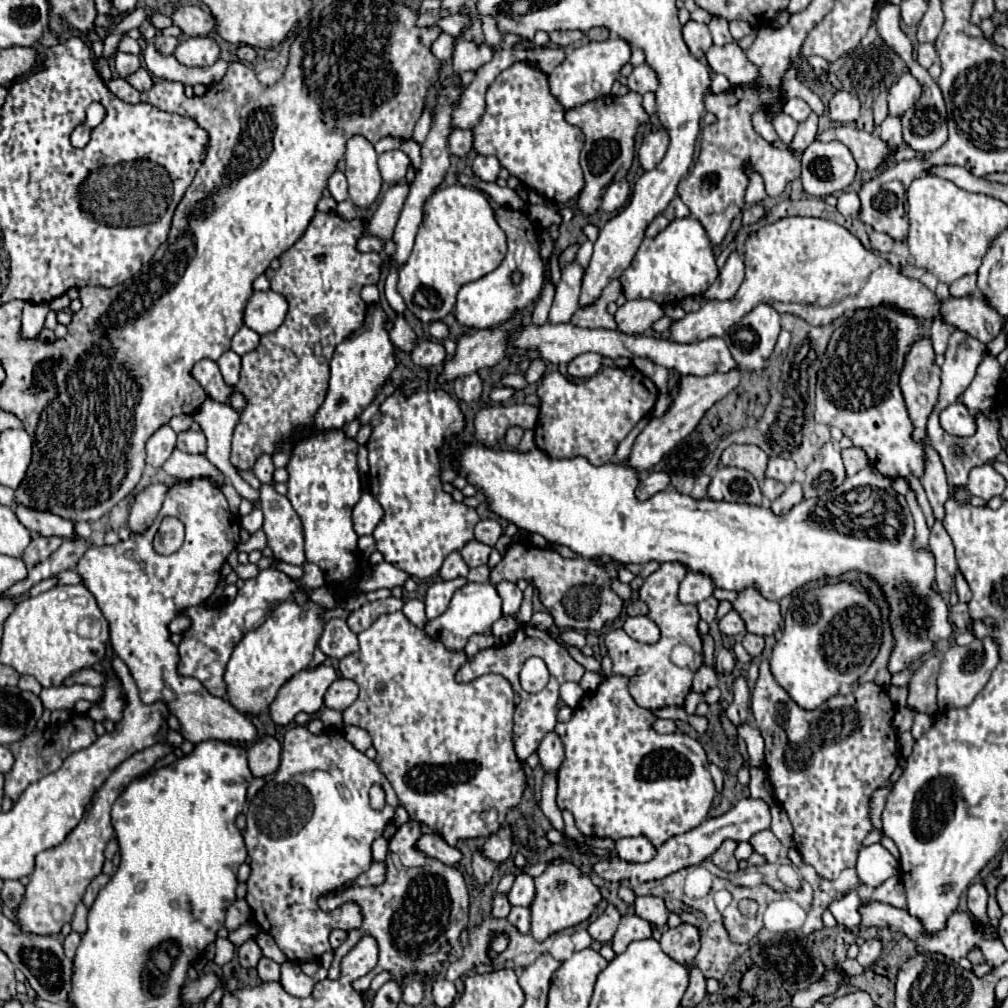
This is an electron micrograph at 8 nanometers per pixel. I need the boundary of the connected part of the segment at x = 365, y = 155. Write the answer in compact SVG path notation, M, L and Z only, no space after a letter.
M354 136L346 144L346 178L350 202L362 210L370 208L380 194L382 176L378 170L378 154L362 136Z

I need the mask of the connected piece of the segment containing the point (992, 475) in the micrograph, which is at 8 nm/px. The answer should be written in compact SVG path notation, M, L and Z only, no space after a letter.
M992 464L976 466L970 470L968 478L968 490L974 496L980 496L984 500L992 500L994 496L1000 496L1006 488L1006 480L994 470Z

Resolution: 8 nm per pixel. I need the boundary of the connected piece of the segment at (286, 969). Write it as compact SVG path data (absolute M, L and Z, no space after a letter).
M284 962L282 964L282 978L280 978L280 984L284 986L284 990L292 996L298 996L298 998L306 998L312 994L312 988L314 988L314 978L306 976L298 964L294 962Z

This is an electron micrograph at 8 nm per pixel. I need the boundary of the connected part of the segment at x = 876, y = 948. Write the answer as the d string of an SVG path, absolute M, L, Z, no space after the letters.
M870 938L870 940L866 940L866 942L860 946L860 954L858 954L856 960L858 960L862 966L870 966L872 962L878 960L882 948L884 948L884 944L882 944L880 938Z

